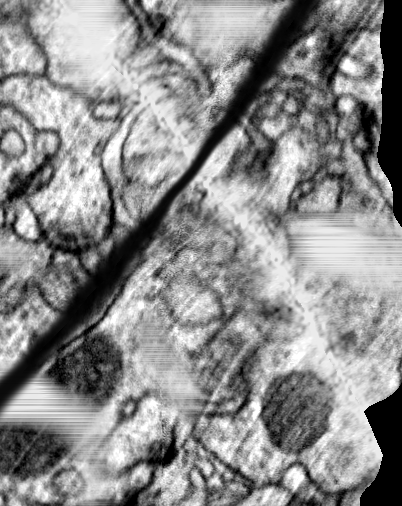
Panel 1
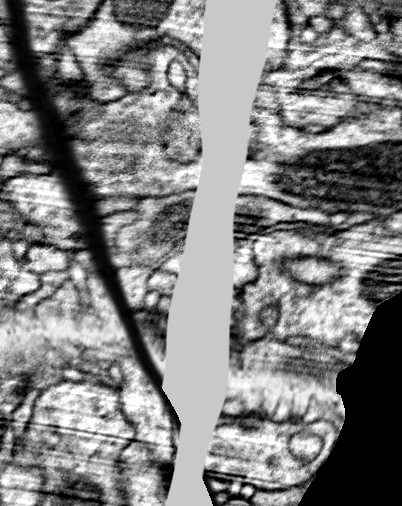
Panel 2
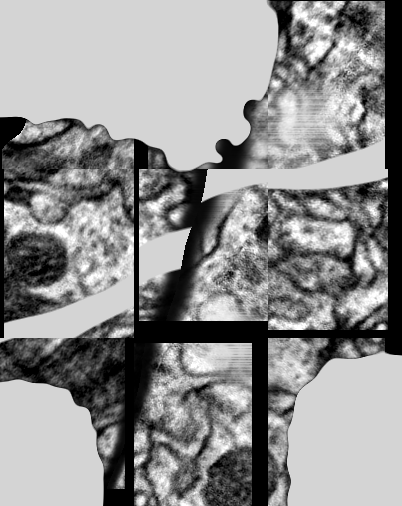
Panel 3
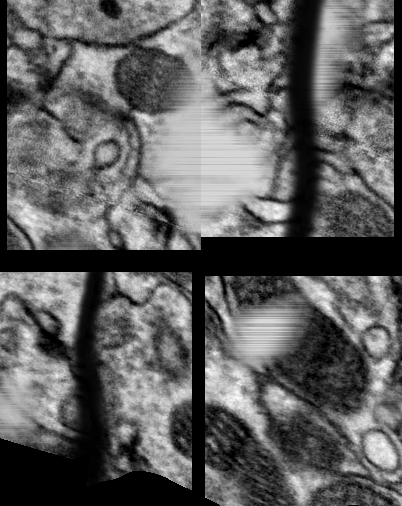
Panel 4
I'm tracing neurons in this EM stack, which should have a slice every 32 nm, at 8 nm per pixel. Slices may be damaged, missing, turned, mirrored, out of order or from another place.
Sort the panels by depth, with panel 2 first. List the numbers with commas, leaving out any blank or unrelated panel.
2, 4, 1, 3

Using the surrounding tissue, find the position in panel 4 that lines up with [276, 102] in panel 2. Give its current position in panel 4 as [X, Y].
[119, 198]

